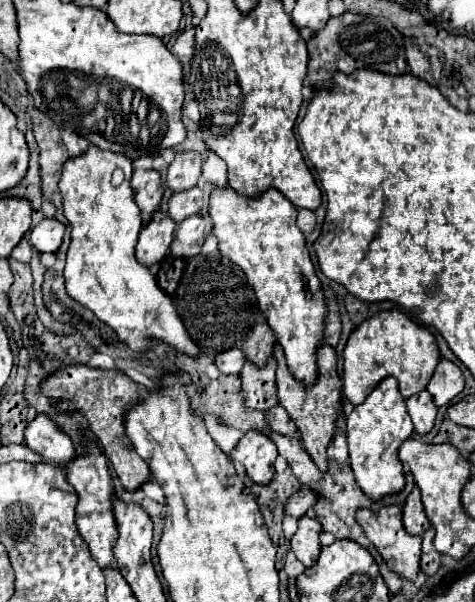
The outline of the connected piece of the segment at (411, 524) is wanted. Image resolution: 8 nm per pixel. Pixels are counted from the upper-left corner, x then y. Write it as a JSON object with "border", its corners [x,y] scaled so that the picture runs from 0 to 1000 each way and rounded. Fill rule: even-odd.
{"border":[[[872,809],[872,816],[855,829],[851,875],[863,889],[888,889],[905,875],[905,865],[893,852],[893,842],[888,842],[888,832],[884,832],[884,812],[880,809]]]}

